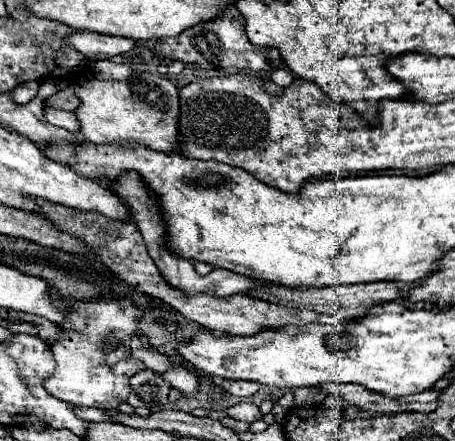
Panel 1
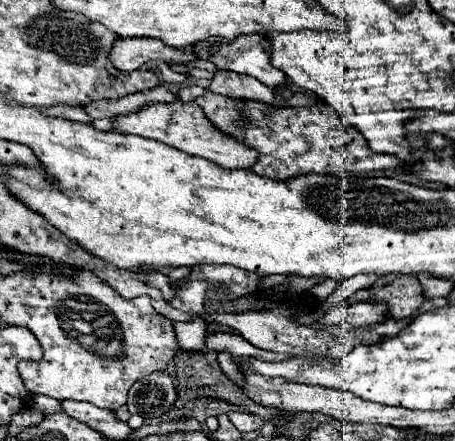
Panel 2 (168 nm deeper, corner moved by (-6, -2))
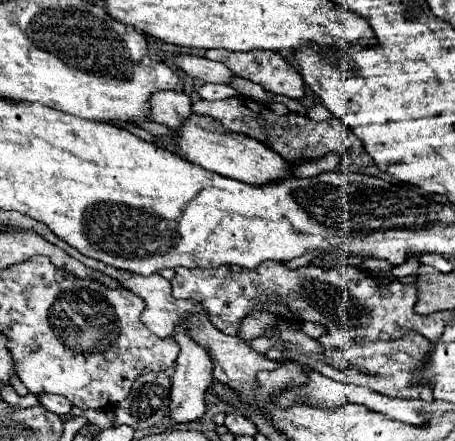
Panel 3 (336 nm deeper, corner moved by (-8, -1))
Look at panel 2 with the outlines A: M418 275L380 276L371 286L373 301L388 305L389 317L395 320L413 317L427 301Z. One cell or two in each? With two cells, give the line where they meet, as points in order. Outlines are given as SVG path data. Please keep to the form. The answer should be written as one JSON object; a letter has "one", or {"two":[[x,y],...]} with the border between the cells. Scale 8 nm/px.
{"A":"one"}

